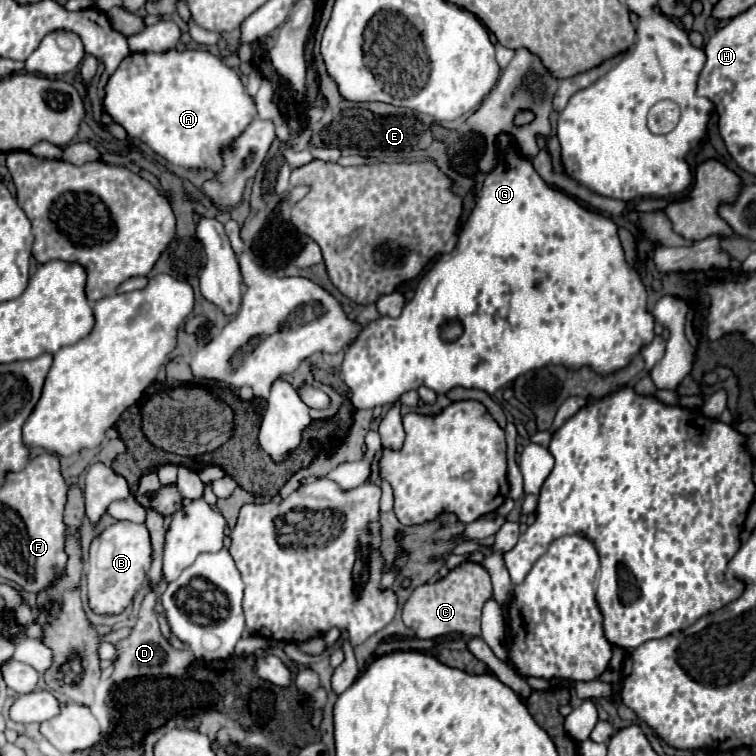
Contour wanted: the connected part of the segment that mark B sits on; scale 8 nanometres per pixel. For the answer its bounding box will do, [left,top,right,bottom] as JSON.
[86,521,150,615]

